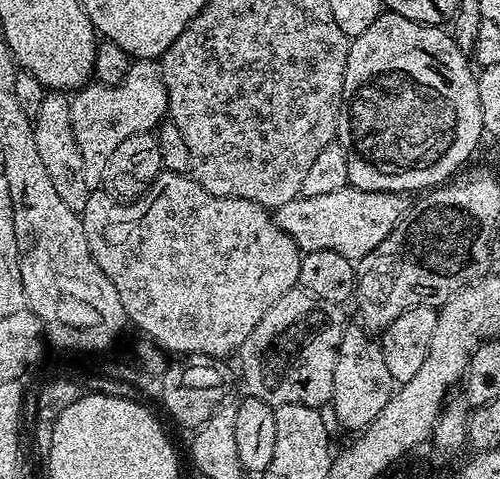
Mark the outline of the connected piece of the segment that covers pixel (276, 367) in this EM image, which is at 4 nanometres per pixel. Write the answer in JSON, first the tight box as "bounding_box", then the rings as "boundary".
{"bounding_box":[240,287,348,409],"boundary":[[[295,287],[283,295],[277,303],[264,314],[264,319],[252,327],[252,335],[244,339],[240,350],[242,357],[242,381],[246,384],[245,392],[251,397],[273,405],[300,403],[313,409],[325,406],[332,395],[332,375],[336,375],[336,355],[340,339],[348,324],[348,318],[336,301],[325,301],[308,290]]]}

